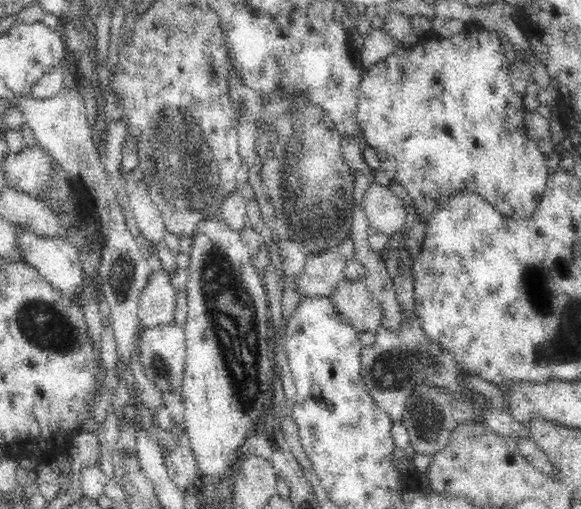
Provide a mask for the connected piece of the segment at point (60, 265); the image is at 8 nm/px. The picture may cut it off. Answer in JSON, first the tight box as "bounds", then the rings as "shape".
{"bounds":[16,228,86,297],"shape":[[[16,228],[18,239],[17,242],[22,248],[23,261],[32,267],[38,269],[39,274],[56,289],[59,289],[66,297],[82,295],[86,275],[83,274],[80,252],[70,241],[63,237],[39,237],[32,231]]]}

